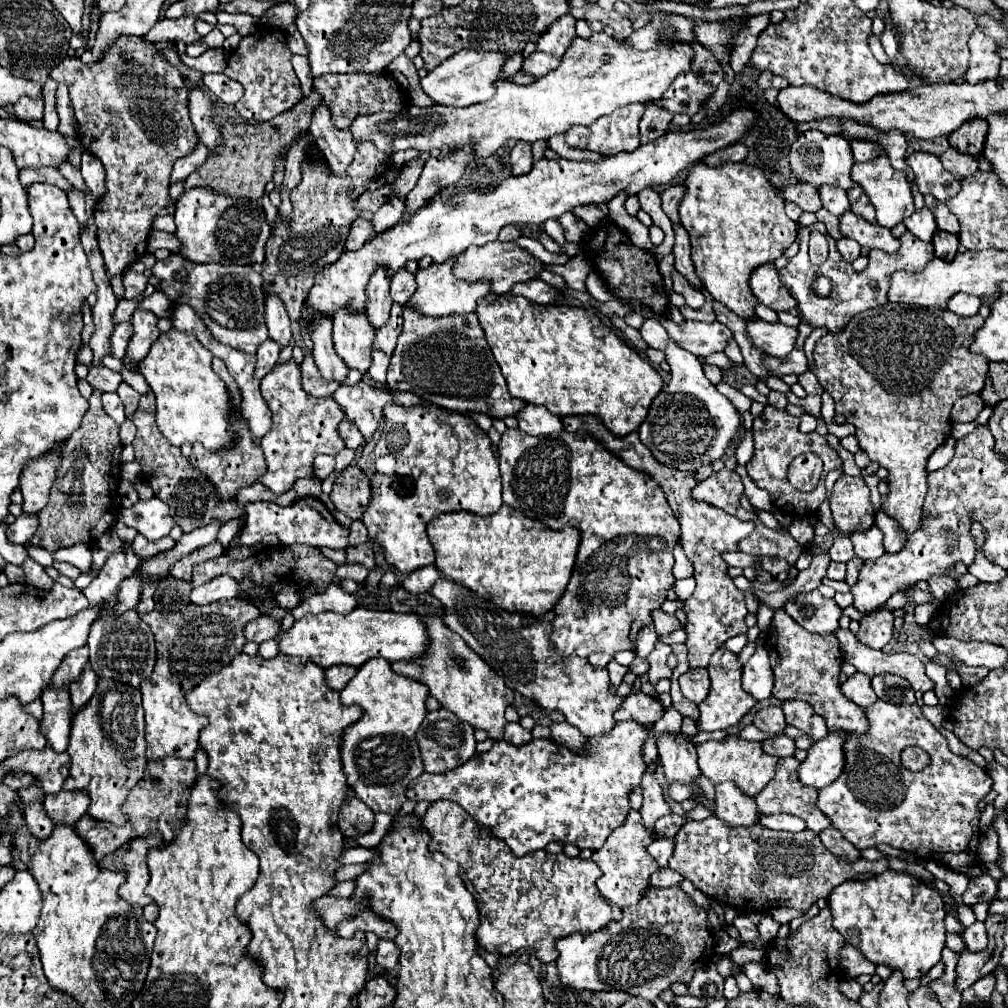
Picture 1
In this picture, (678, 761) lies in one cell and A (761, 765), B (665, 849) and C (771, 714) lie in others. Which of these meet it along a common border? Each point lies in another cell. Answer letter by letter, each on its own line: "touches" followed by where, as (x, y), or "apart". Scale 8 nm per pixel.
A: touches (697, 761)
B: apart
C: apart

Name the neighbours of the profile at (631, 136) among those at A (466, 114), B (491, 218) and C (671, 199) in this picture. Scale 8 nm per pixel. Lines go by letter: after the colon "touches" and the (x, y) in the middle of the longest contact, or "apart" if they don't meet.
A: touches (602, 115)
B: touches (623, 151)
C: apart

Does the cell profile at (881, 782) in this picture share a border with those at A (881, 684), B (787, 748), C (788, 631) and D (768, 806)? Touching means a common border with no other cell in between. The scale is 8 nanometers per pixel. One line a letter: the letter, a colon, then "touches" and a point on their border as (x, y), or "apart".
A: touches (895, 703)
B: apart
C: touches (859, 731)
D: touches (820, 809)

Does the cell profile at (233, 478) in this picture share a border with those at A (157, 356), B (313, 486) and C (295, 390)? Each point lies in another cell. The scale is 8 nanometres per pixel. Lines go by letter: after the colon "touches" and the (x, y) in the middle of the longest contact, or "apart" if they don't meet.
A: touches (225, 449)
B: apart
C: touches (265, 461)

